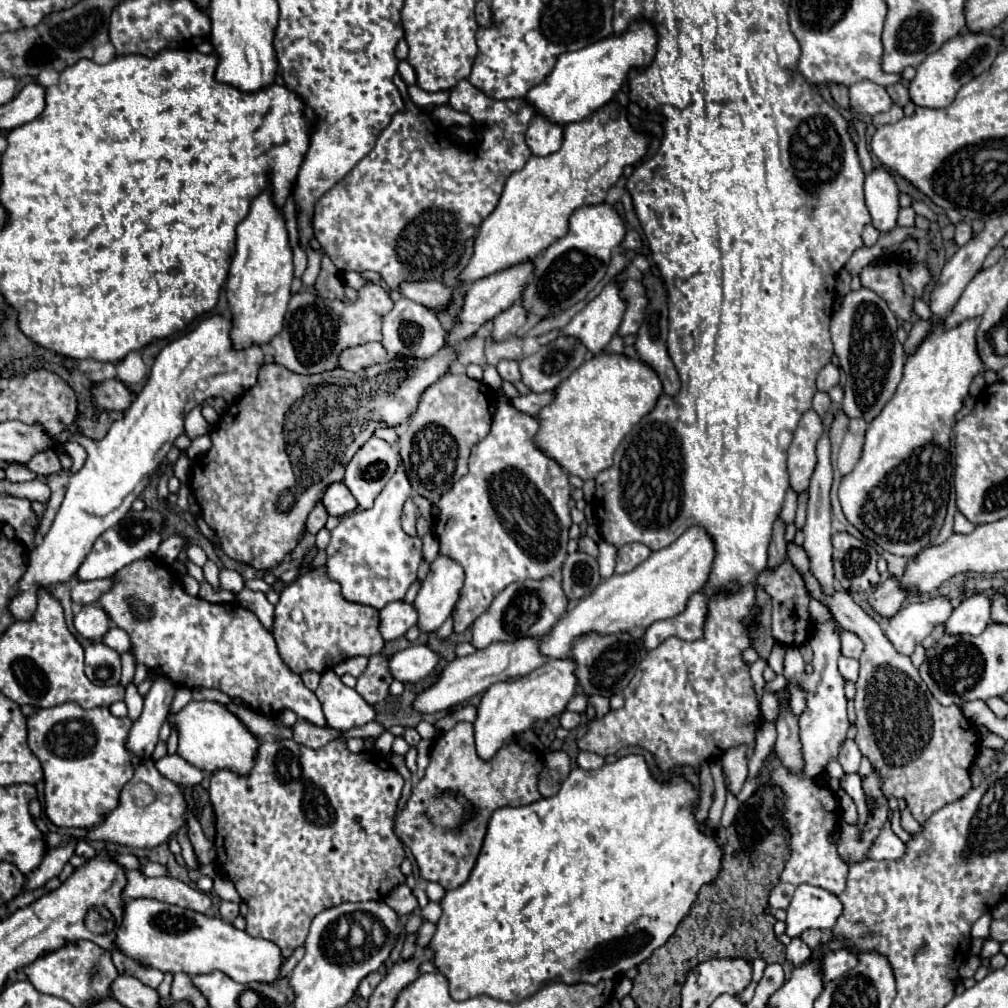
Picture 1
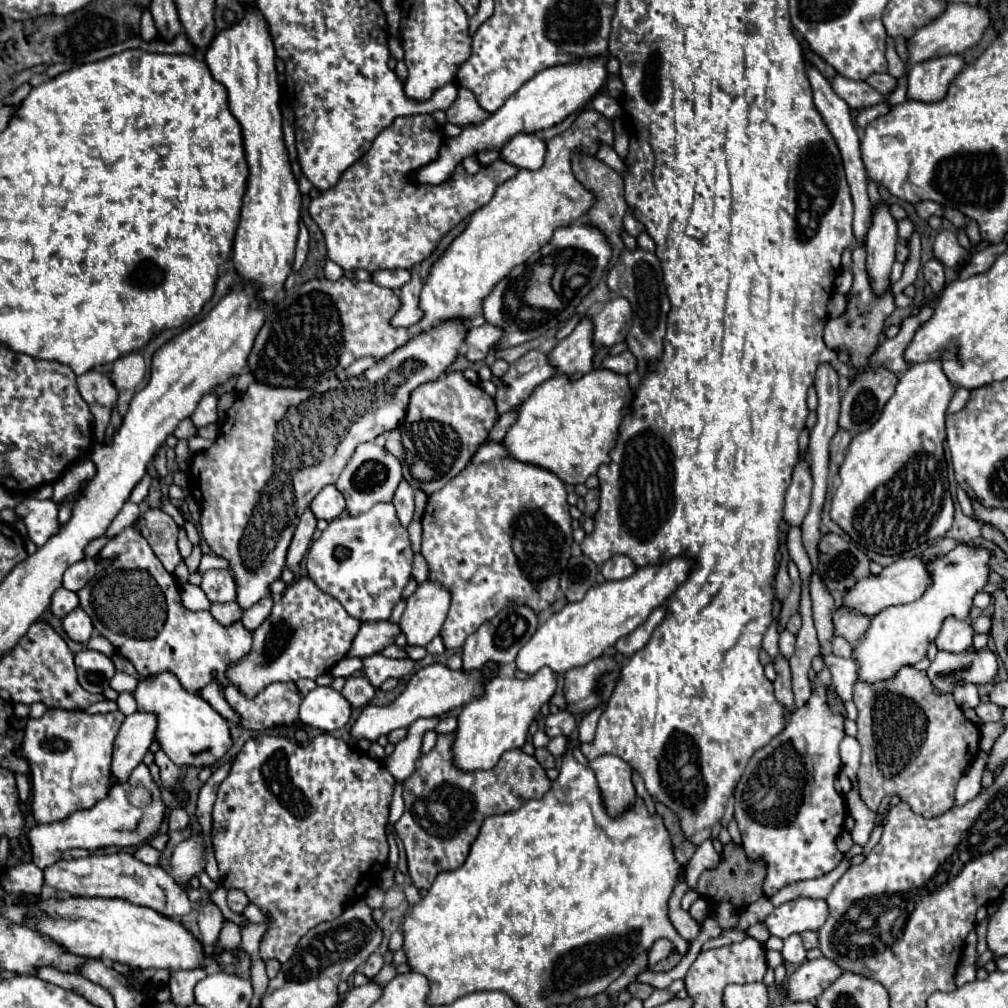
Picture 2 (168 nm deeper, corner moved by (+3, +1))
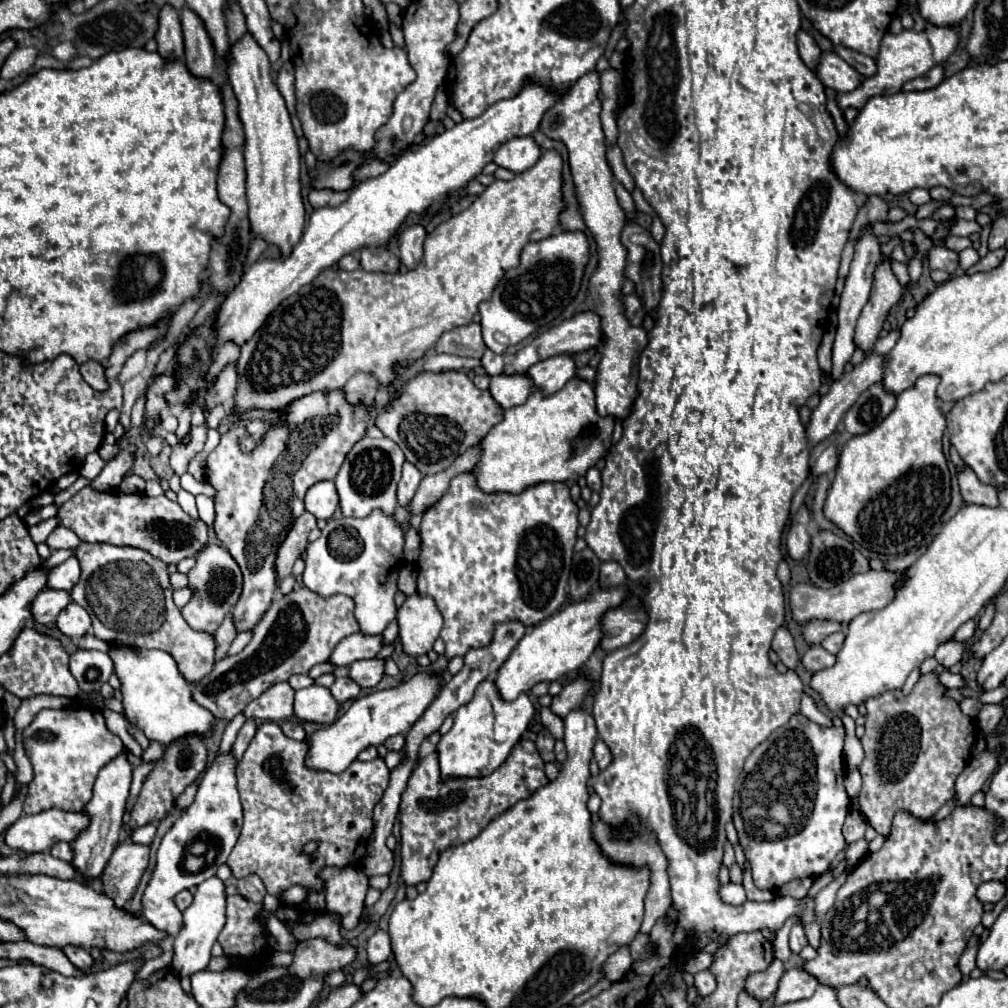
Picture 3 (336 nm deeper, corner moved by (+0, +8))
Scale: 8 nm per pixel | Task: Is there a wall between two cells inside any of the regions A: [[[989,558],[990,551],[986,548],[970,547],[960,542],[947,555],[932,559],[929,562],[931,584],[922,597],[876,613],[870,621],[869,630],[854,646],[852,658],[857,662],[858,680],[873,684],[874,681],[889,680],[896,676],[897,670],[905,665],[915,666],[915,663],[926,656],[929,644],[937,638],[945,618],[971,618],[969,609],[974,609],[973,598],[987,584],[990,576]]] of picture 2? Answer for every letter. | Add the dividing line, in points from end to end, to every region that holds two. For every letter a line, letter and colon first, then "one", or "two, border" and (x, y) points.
A: one

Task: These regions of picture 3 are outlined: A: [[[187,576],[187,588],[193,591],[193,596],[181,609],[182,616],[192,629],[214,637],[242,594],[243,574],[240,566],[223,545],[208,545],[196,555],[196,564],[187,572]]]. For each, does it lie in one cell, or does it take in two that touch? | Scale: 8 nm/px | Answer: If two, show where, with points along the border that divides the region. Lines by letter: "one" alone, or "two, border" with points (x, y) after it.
A: one

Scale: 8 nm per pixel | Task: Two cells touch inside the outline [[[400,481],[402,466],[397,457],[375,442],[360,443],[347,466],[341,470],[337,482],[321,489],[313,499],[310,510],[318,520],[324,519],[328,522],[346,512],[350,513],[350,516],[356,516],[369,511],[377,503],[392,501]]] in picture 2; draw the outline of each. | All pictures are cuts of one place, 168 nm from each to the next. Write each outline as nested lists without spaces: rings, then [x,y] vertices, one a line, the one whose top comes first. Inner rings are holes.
[[[366,442],[356,447],[355,454],[341,470],[334,485],[345,497],[346,512],[350,513],[350,516],[356,516],[369,511],[377,503],[392,501],[400,481],[402,481],[402,466],[397,457],[375,442]]]
[[[327,485],[313,499],[310,510],[318,520],[333,521],[346,513],[346,501],[336,485]]]

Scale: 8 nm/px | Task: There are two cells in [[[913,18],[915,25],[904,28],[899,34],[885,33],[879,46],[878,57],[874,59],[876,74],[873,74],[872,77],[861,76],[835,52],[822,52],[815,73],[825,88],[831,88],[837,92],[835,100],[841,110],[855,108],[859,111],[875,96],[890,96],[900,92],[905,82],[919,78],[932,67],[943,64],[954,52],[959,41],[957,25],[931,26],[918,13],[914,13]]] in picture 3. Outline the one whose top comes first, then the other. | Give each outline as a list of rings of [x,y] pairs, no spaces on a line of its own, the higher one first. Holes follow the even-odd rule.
[[[918,13],[913,14],[915,25],[906,27],[899,34],[885,33],[882,38],[878,57],[874,59],[876,74],[863,77],[858,88],[851,92],[837,92],[835,100],[841,110],[855,108],[862,110],[867,102],[875,96],[890,96],[901,91],[902,85],[909,80],[919,78],[932,67],[943,64],[954,52],[959,41],[957,25],[949,27],[931,26]]]
[[[833,51],[822,52],[815,73],[825,88],[831,88],[836,92],[851,92],[858,88],[863,78]]]

